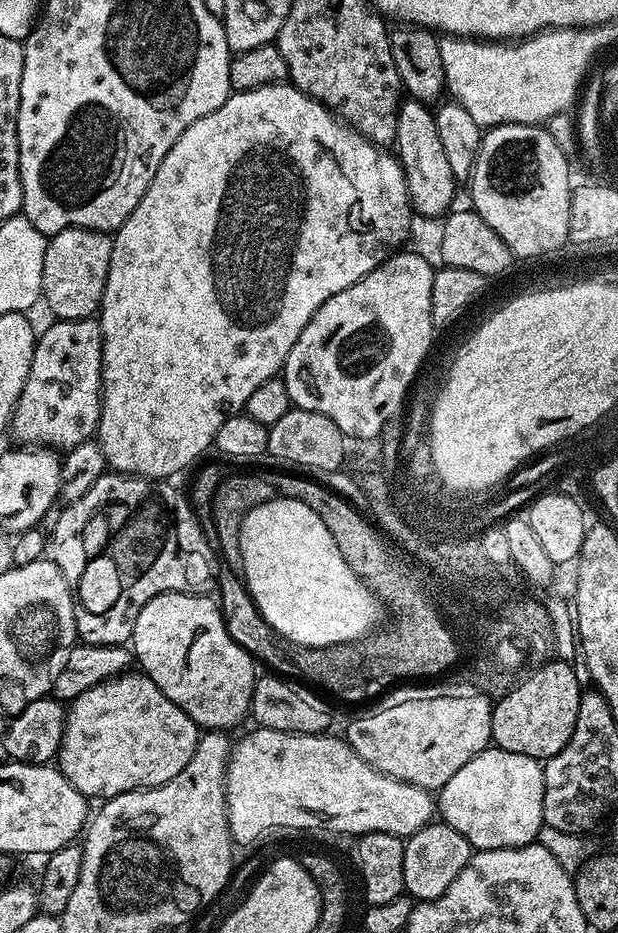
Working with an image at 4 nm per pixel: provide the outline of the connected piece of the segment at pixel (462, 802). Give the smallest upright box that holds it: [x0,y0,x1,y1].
[438,746,544,849]

